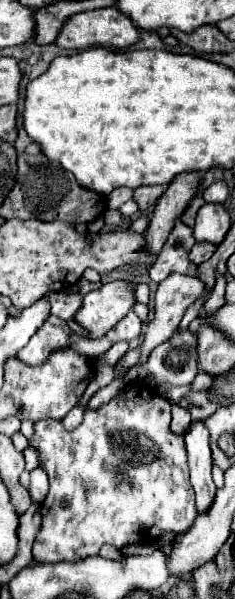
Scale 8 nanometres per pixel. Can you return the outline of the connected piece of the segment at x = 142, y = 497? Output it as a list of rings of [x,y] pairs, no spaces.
[[[130,383],[114,399],[110,399],[106,405],[102,405],[98,409],[88,409],[84,413],[84,421],[74,431],[66,431],[64,425],[60,421],[54,421],[54,419],[42,419],[42,421],[34,423],[34,435],[32,435],[32,439],[28,439],[28,443],[30,443],[32,449],[38,451],[40,467],[48,473],[48,483],[50,483],[48,495],[42,501],[42,507],[40,507],[40,515],[42,515],[40,531],[38,531],[34,547],[32,547],[32,553],[34,553],[36,561],[40,561],[40,563],[80,561],[80,559],[98,555],[102,545],[126,547],[126,545],[136,545],[136,543],[154,543],[154,541],[158,541],[160,533],[166,533],[166,531],[182,533],[182,531],[186,531],[190,527],[192,519],[196,517],[196,511],[194,511],[194,503],[192,503],[192,487],[190,487],[189,481],[186,445],[184,436],[179,436],[170,431],[171,419],[170,401],[166,401],[164,397],[152,393],[142,383]]]

